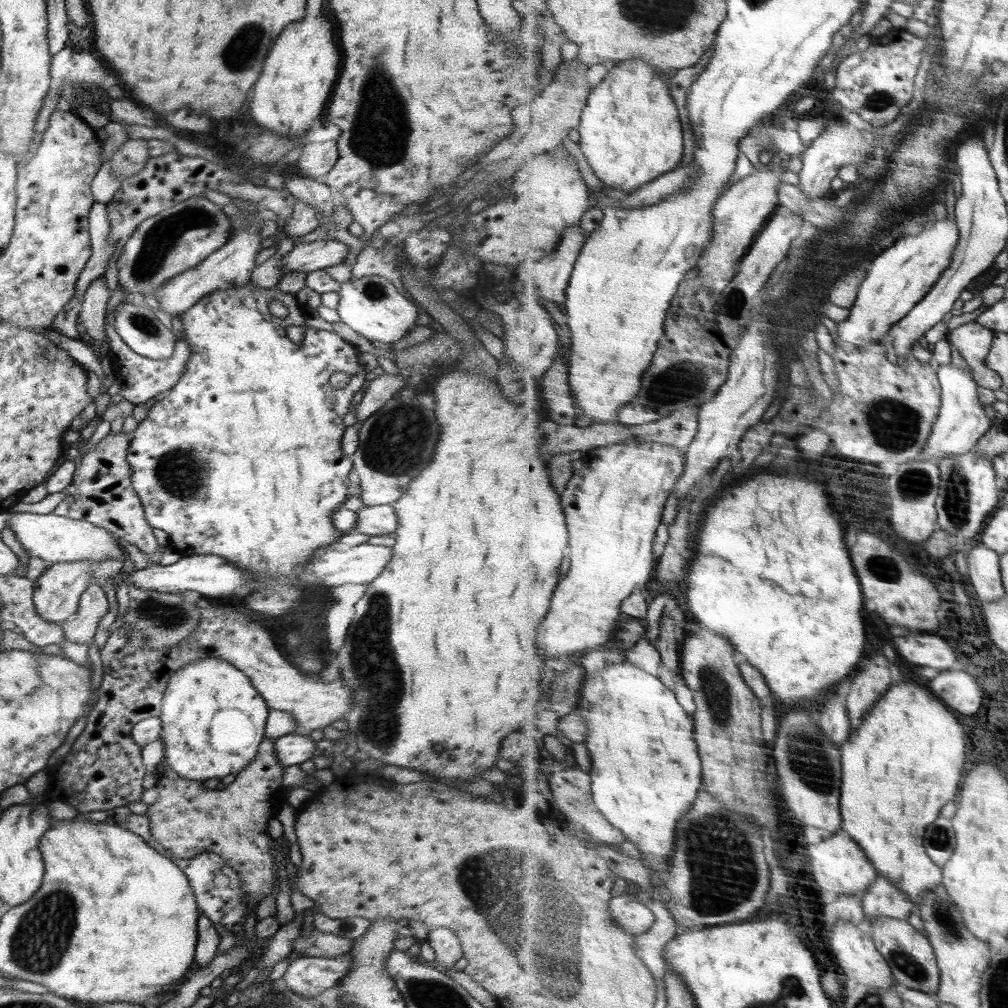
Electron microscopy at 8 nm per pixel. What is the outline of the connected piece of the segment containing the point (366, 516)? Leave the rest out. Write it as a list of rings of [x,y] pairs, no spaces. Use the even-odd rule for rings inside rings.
[[[391,504],[363,506],[355,513],[357,514],[357,520],[356,525],[354,525],[354,529],[352,529],[352,531],[348,531],[348,533],[340,533],[341,536],[344,536],[345,534],[365,534],[369,537],[383,535],[389,536],[390,533],[395,533],[398,529],[398,515]]]

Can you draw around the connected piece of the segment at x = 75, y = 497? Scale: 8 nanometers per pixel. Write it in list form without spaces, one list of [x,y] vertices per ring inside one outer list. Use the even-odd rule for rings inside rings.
[[[122,430],[114,436],[109,434],[96,444],[94,450],[82,454],[77,461],[72,482],[64,492],[64,500],[69,506],[66,516],[74,520],[86,520],[113,536],[134,544],[157,563],[160,559],[160,545],[146,520],[143,504],[132,486],[132,468],[126,462],[130,441],[131,434]]]

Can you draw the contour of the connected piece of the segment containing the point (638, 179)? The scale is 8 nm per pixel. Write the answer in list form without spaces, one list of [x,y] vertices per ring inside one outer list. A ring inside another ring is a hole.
[[[636,58],[616,65],[591,92],[578,128],[581,132],[579,146],[595,175],[604,182],[604,186],[609,185],[628,194],[634,194],[639,188],[660,178],[662,174],[672,172],[681,166],[686,152],[685,125],[681,119],[681,109],[673,97],[672,85],[660,78],[662,72],[658,72],[654,65]]]

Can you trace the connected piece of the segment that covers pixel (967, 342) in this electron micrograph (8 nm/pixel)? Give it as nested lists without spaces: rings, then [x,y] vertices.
[[[976,320],[960,325],[948,335],[949,341],[973,369],[979,384],[993,391],[1000,390],[1005,382],[1001,373],[988,364],[995,338],[996,331],[993,328],[988,328]]]

